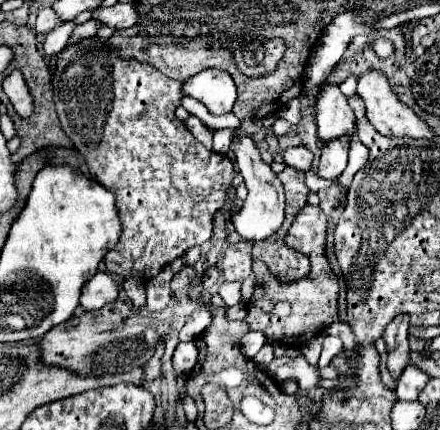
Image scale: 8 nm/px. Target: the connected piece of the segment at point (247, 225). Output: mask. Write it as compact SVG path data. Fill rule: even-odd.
M239 137L239 145L231 145L231 151L237 155L237 165L247 185L247 199L243 207L233 215L233 225L243 239L263 241L269 235L273 235L283 223L283 209L285 209L283 185L277 179L277 175L271 171L271 167L263 163L255 143L249 137Z

